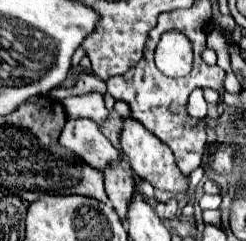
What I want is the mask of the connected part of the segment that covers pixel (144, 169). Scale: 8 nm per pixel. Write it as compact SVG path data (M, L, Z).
M126 117L122 121L122 131L120 131L120 147L122 151L126 153L126 157L130 159L130 165L134 169L134 173L138 177L142 177L144 181L148 181L154 189L160 189L160 191L170 191L170 193L182 193L186 191L188 187L188 177L180 173L180 169L176 167L176 161L174 161L174 153L172 149L162 143L158 137L154 137L154 133L150 133L138 119L134 117Z

